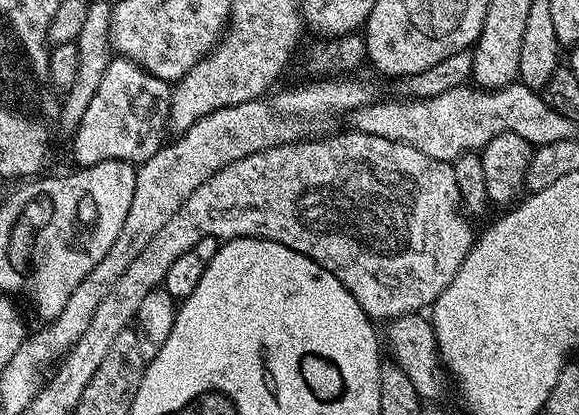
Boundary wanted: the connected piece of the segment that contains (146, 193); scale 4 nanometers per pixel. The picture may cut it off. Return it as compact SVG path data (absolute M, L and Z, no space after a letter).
M317 81L299 90L285 90L274 98L262 96L247 103L219 108L187 128L177 138L178 142L162 145L155 156L136 167L135 196L131 196L131 209L127 211L127 220L123 220L123 229L119 231L115 244L107 248L107 256L103 256L103 260L87 272L79 288L71 292L71 300L67 300L67 308L63 308L61 313L61 321L70 333L79 337L87 332L87 324L91 324L91 316L95 316L95 308L103 304L103 296L111 292L111 284L115 284L115 280L127 272L127 264L131 264L131 260L151 244L151 236L155 236L155 232L159 232L159 228L179 212L187 196L191 196L191 192L195 192L195 188L199 188L199 184L206 182L215 171L235 160L243 160L243 156L248 154L308 139L313 121L321 122L333 114L352 115L353 111L375 98L375 94L361 82Z

